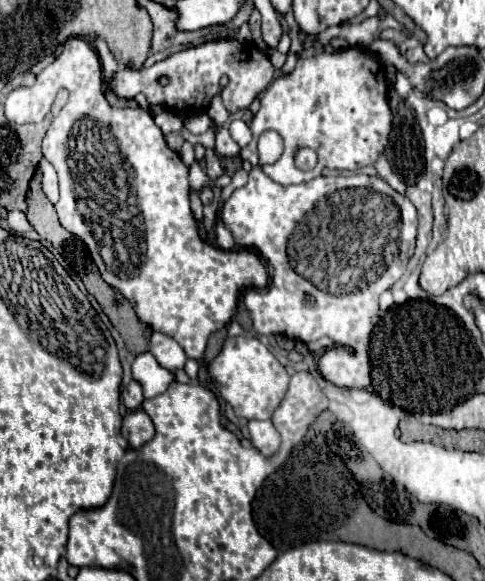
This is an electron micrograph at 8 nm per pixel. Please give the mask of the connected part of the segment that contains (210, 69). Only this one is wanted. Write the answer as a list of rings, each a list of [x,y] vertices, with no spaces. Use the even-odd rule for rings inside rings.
[[[230,39],[230,41],[206,43],[206,45],[192,47],[192,49],[182,49],[170,55],[168,59],[154,63],[148,69],[118,71],[116,77],[108,85],[118,97],[134,99],[136,93],[144,93],[148,103],[152,105],[164,103],[164,107],[168,107],[170,111],[180,111],[180,113],[194,105],[202,105],[204,109],[210,103],[210,99],[218,91],[222,91],[222,101],[228,113],[236,113],[240,109],[248,109],[250,103],[270,85],[272,79],[274,79],[274,67],[262,51],[258,51],[254,45],[246,47]],[[222,75],[230,77],[230,83],[226,85],[226,89],[220,89],[218,85]],[[160,77],[168,77],[168,83],[162,85]]]

